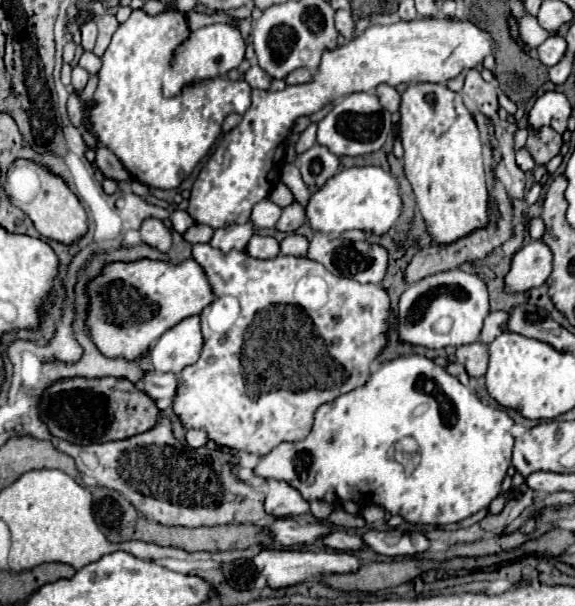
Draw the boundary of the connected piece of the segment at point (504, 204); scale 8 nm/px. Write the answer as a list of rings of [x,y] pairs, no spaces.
[[[493,178],[491,186],[489,186],[489,208],[491,208],[491,216],[493,220],[489,222],[487,228],[481,228],[481,230],[475,230],[471,236],[467,238],[461,238],[449,246],[439,246],[439,244],[431,244],[427,248],[421,248],[413,258],[411,262],[407,264],[405,272],[403,272],[403,280],[407,284],[413,284],[425,276],[431,276],[431,274],[437,274],[437,272],[445,272],[445,270],[453,270],[453,268],[459,268],[461,264],[465,262],[475,262],[475,260],[481,260],[485,258],[487,252],[503,246],[511,236],[513,236],[513,210],[511,210],[511,200],[503,188],[503,184]]]

